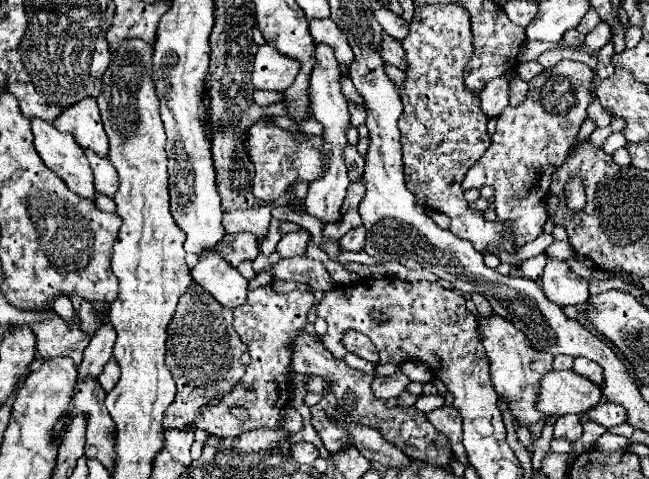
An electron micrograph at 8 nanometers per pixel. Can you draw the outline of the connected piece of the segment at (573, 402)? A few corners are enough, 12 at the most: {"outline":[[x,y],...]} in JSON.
{"outline":[[550,370],[540,384],[546,416],[582,414],[602,388],[574,370]]}

